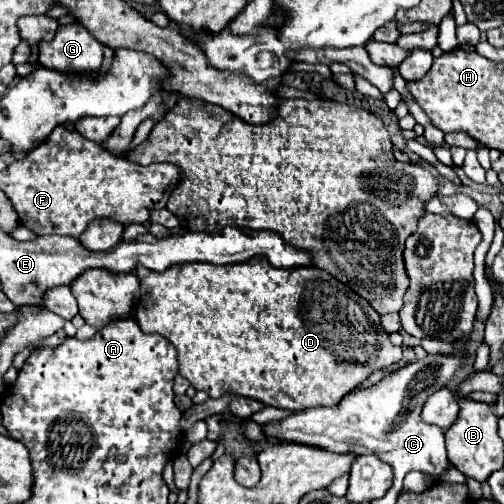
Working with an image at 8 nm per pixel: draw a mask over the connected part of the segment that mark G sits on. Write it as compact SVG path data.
M81 23L61 25L51 41L39 45L39 61L57 71L97 71L103 61L103 45Z

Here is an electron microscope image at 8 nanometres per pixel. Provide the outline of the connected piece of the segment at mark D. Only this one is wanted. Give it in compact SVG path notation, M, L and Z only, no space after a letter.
M253 257L249 261L237 263L237 265L213 265L213 263L179 263L163 273L149 271L141 265L137 265L135 275L141 283L141 299L135 309L137 325L143 333L159 333L171 341L171 345L177 349L177 361L179 361L179 375L185 377L197 391L209 393L209 397L221 397L227 391L233 391L243 397L257 399L265 405L283 407L283 409L309 409L319 405L337 405L343 395L353 391L357 385L361 385L373 371L383 369L387 365L399 363L401 359L401 347L391 345L387 331L379 323L379 313L373 311L373 307L361 299L353 289L337 281L333 275L329 275L323 269L317 267L291 267L291 269L275 269L267 259Z

